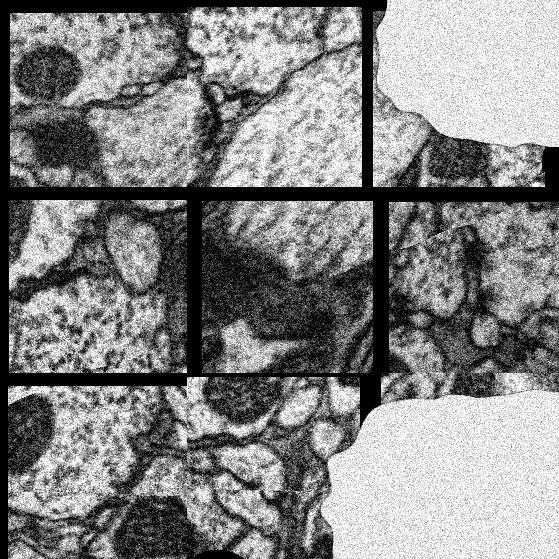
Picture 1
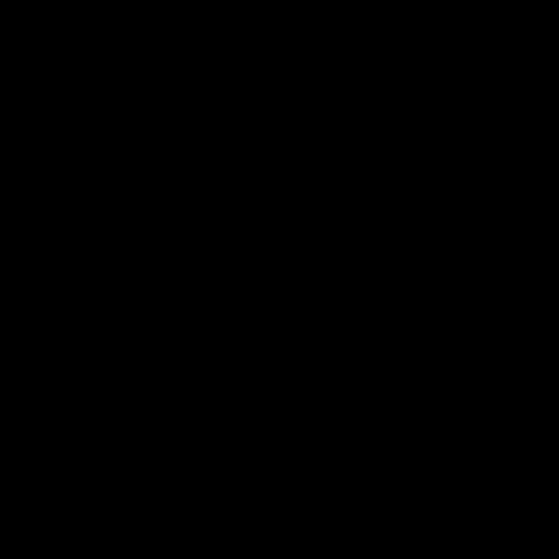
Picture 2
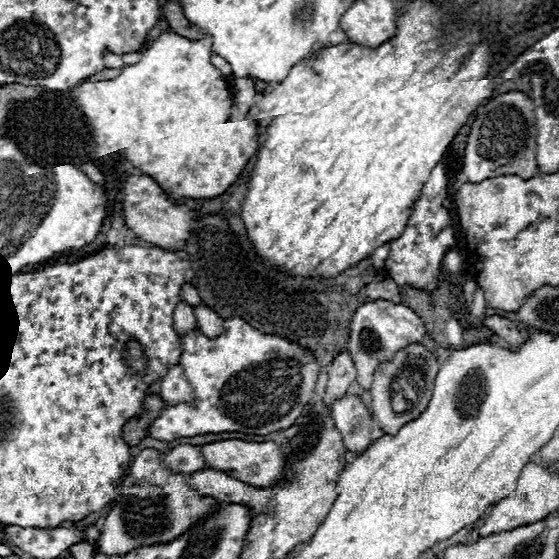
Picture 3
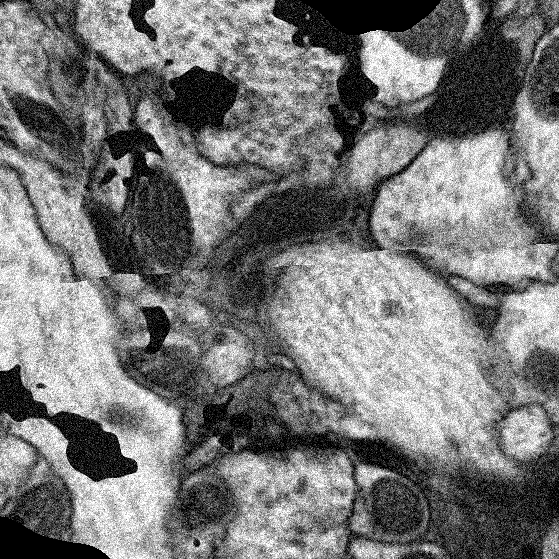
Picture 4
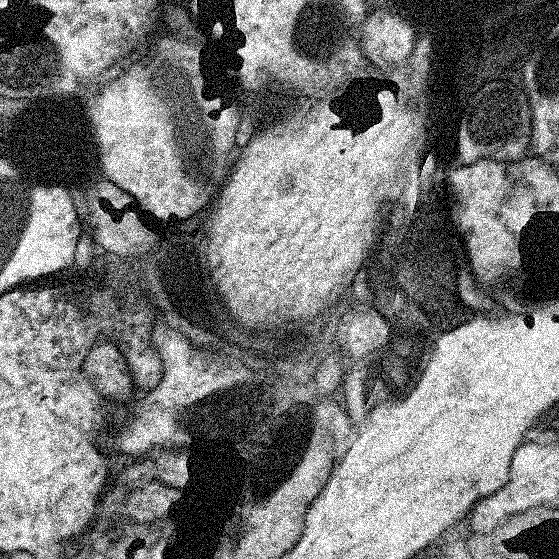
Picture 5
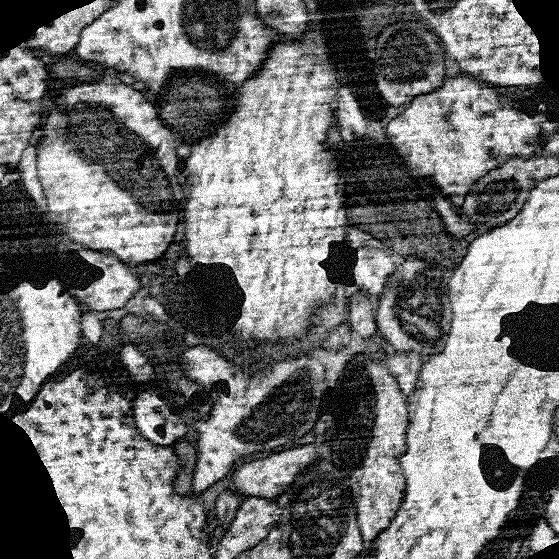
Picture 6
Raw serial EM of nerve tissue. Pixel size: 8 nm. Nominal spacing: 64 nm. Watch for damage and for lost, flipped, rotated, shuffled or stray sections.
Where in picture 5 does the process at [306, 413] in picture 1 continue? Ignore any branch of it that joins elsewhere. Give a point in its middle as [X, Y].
[329, 376]

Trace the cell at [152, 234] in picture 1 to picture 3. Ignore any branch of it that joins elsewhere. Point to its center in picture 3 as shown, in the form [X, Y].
[148, 209]

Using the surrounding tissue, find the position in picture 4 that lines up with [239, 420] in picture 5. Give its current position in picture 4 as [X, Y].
[158, 221]

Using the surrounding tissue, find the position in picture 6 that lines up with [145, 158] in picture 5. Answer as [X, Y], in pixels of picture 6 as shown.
[104, 211]

